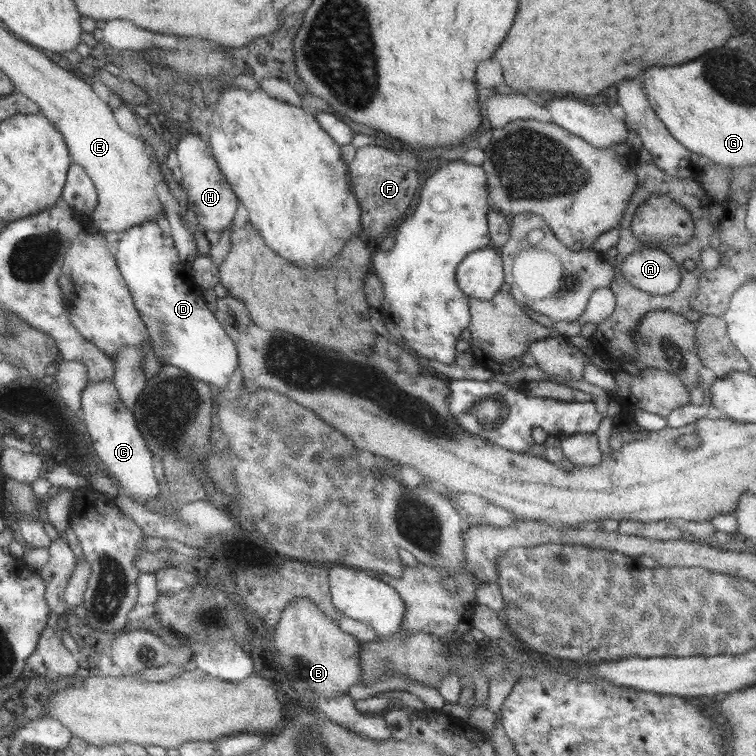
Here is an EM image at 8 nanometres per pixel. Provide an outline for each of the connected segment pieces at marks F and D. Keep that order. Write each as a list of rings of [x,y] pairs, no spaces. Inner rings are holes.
[[[366,145],[358,148],[352,161],[347,164],[349,187],[357,197],[361,210],[360,220],[362,234],[375,242],[381,240],[387,233],[386,230],[395,222],[405,218],[409,202],[413,200],[413,192],[417,188],[417,174],[413,168],[402,166],[397,153],[377,145]]]
[[[141,222],[123,232],[114,256],[117,269],[125,280],[140,319],[145,323],[153,352],[165,363],[187,372],[192,378],[221,388],[227,384],[231,374],[237,370],[238,354],[234,342],[227,336],[223,327],[204,302],[203,289],[192,281],[190,264],[178,258],[177,243],[160,222]]]

